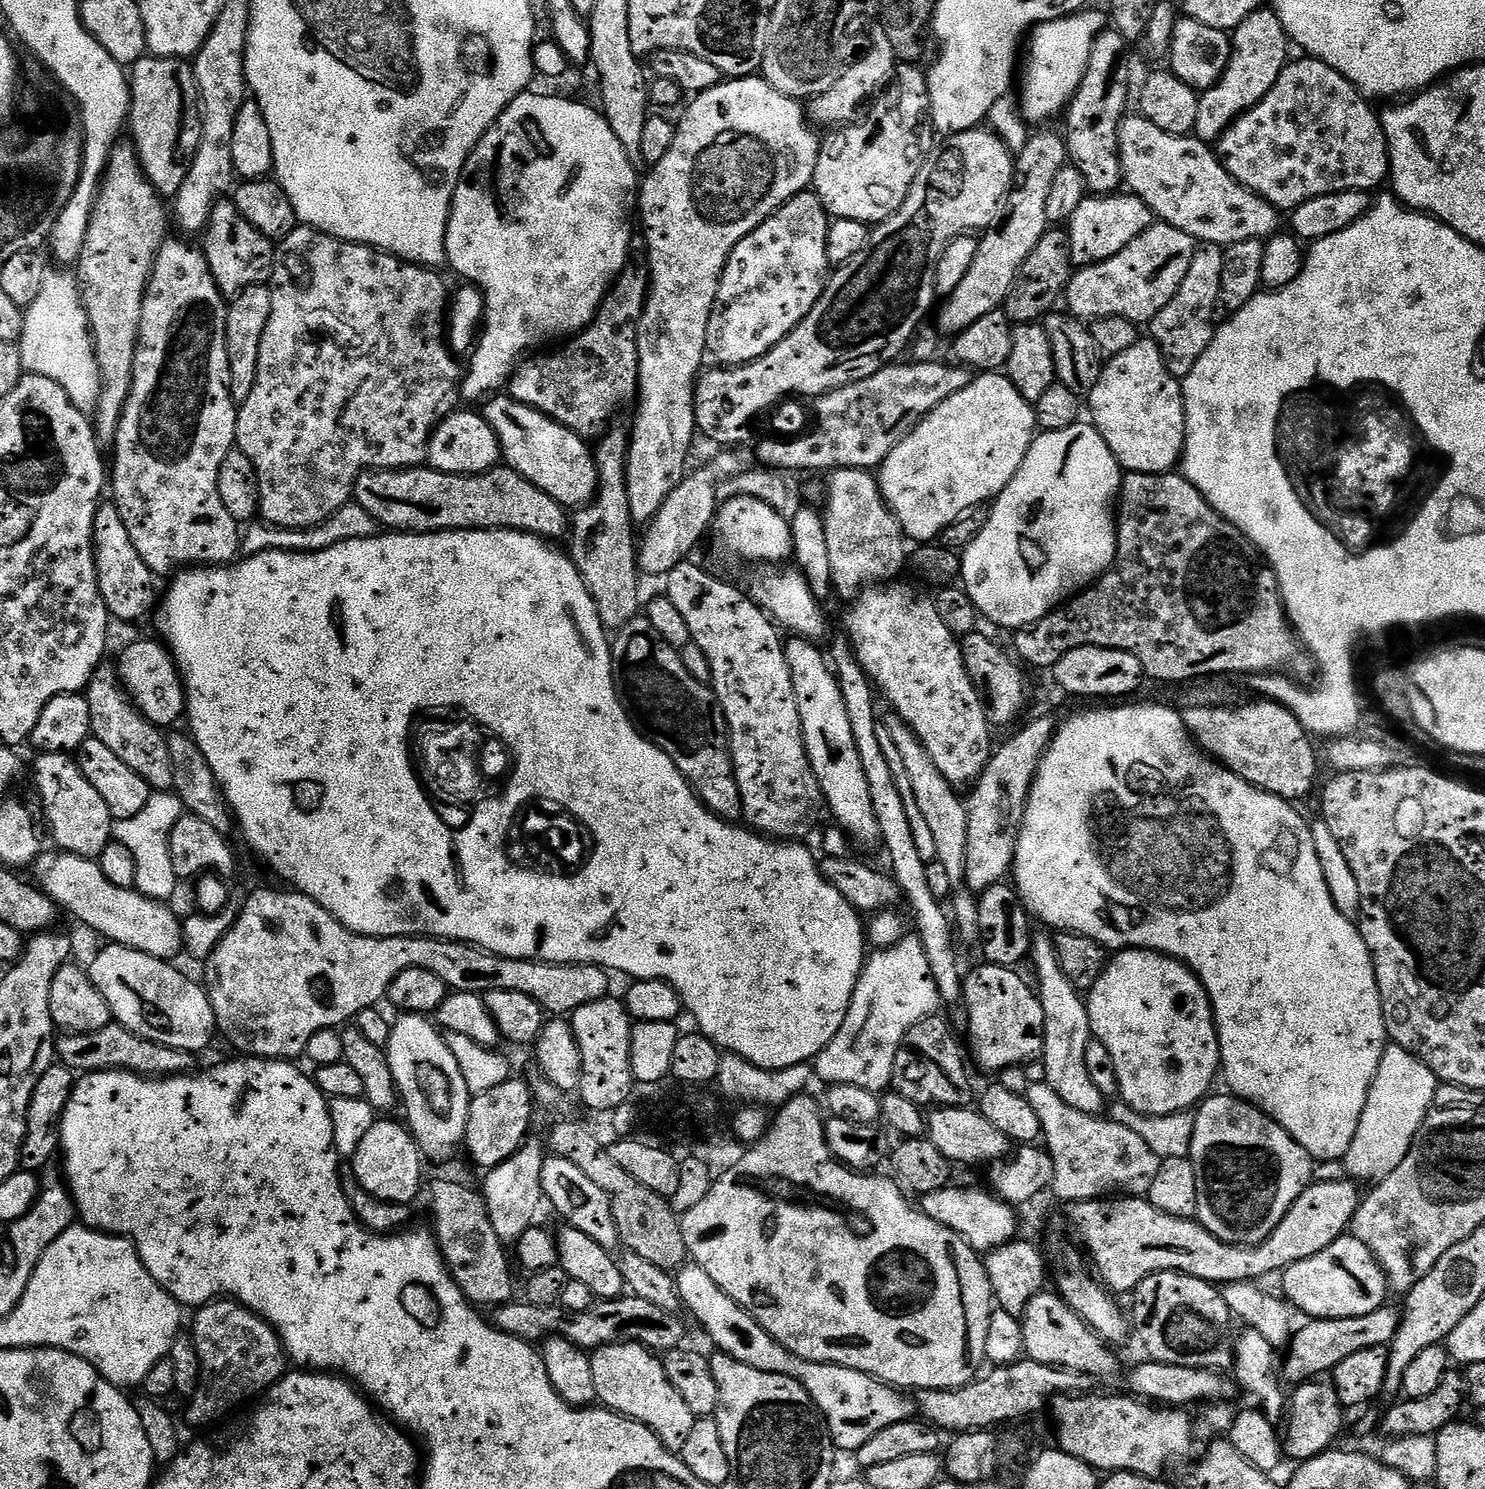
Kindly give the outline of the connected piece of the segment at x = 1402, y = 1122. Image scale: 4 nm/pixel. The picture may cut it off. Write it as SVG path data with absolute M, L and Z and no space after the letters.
M1389 1043L1382 1054L1382 1062L1378 1062L1378 1074L1368 1091L1366 1106L1362 1110L1362 1118L1358 1122L1358 1130L1354 1134L1354 1142L1350 1142L1350 1150L1346 1150L1342 1161L1347 1175L1353 1181L1372 1180L1379 1182L1386 1179L1398 1166L1402 1166L1402 1158L1410 1150L1422 1122L1428 1117L1430 1106L1434 1102L1434 1094L1438 1087L1436 1075L1430 1071L1414 1054L1402 1050L1402 1046Z

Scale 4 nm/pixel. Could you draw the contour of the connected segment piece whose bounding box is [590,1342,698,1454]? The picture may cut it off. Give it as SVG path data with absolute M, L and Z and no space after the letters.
M631 1342L603 1344L590 1357L597 1401L629 1420L637 1420L649 1428L668 1451L678 1454L686 1444L690 1430L694 1430L694 1422L698 1417L692 1413L690 1406L686 1406L682 1394L670 1386L663 1359L651 1348Z

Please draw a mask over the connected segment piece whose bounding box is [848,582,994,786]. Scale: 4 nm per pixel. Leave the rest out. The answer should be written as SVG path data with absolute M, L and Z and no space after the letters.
M885 582L861 591L853 603L857 604L848 612L848 636L852 639L850 647L879 695L892 703L891 711L923 742L930 758L934 758L934 766L938 766L938 770L942 770L942 774L954 786L971 785L980 777L994 751L994 728L989 721L985 701L968 677L961 645L942 623L935 599L919 592L912 584L900 583Z

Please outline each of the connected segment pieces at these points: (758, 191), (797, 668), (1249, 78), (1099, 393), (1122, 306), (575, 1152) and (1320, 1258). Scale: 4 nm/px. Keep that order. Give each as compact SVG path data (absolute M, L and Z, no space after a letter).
M753 74L751 76L742 76L739 78L728 78L723 82L716 84L710 90L699 93L695 97L696 100L688 109L684 112L684 117L678 120L676 124L676 137L674 138L674 146L670 146L670 150L666 153L666 158L662 158L662 162L651 165L648 177L643 177L642 183L638 188L638 204L640 200L640 216L644 219L644 240L648 243L648 260L646 259L646 267L650 277L650 283L648 286L648 300L644 303L644 309L640 315L640 321L636 323L636 345L638 346L638 378L636 379L636 391L638 393L638 399L635 401L636 404L636 417L632 420L632 428L630 427L630 439L628 442L628 469L626 470L626 494L630 494L630 514L632 515L633 525L642 526L647 525L651 522L658 514L659 510L662 509L663 503L670 498L670 494L686 477L686 473L689 471L688 467L688 455L692 452L692 439L697 439L698 429L696 427L696 405L694 403L696 398L696 382L702 371L702 365L704 356L706 360L706 353L708 352L708 327L710 326L710 314L712 313L712 307L716 301L716 295L718 294L718 286L720 285L720 279L724 273L724 267L726 262L730 258L730 254L734 250L734 246L738 246L738 242L742 242L742 238L746 238L746 234L750 234L756 229L762 222L766 222L766 218L770 218L775 212L779 210L790 198L794 198L799 192L805 191L811 185L812 175L816 169L816 163L818 162L818 154L820 153L820 145L822 143L821 137L816 137L817 129L810 123L809 117L806 115L806 108L799 99L782 94L778 90L774 90L774 86L770 86L767 80L761 78L759 75Z
M803 638L789 639L784 645L784 653L788 659L788 665L790 666L790 674L792 675L792 681L794 682L794 694L796 695L796 701L798 702L798 710L800 711L800 721L802 722L802 734L804 735L804 745L808 751L808 757L812 763L812 769L814 774L818 778L818 786L822 790L824 799L826 801L827 811L832 811L832 816L837 825L847 833L849 837L854 838L860 844L876 844L880 838L880 831L878 830L878 822L874 818L874 802L870 802L870 786L866 786L866 770L862 770L862 758L858 758L858 750L854 746L854 733L850 731L850 718L846 714L846 702L842 702L842 690L840 684L836 681L836 673L830 667L829 661L819 652L817 645L813 641L805 640Z
M1265 6L1250 14L1231 33L1232 53L1222 78L1212 88L1203 89L1198 106L1196 139L1215 142L1244 112L1254 107L1278 82L1285 64L1289 63L1290 41L1278 14Z
M1141 338L1136 341L1134 346L1130 346L1130 350L1122 350L1122 354L1111 357L1100 369L1098 382L1094 386L1092 393L1086 398L1086 408L1087 411L1088 408L1092 411L1092 417L1090 417L1091 423L1100 431L1100 436L1106 442L1106 446L1110 446L1114 458L1125 473L1145 472L1146 474L1158 474L1159 472L1170 472L1181 463L1184 454L1184 389L1181 381L1170 374L1170 370L1164 361L1164 356L1161 354L1155 340Z
M1163 222L1153 223L1146 229L1130 246L1126 246L1114 258L1103 260L1097 264L1089 264L1081 267L1068 281L1066 289L1067 311L1078 320L1091 322L1102 318L1126 318L1130 323L1137 326L1151 325L1152 319L1174 298L1178 286L1182 286L1182 278L1186 278L1186 270L1190 270L1190 262L1194 258L1198 242L1190 238L1190 234L1182 234L1174 226Z
M558 1121L546 1139L546 1148L551 1155L566 1158L566 1162L574 1162L574 1166L578 1166L578 1170L582 1170L582 1174L586 1174L586 1178L590 1178L590 1182L594 1182L602 1194L606 1194L614 1214L614 1226L618 1226L620 1243L627 1251L639 1254L664 1272L675 1273L689 1263L686 1238L680 1225L681 1217L671 1203L661 1193L648 1189L638 1182L638 1178L624 1170L615 1156L610 1154L608 1146L594 1138L587 1123Z
M1354 1234L1339 1236L1322 1250L1322 1254L1314 1254L1314 1258L1290 1265L1284 1269L1282 1279L1283 1295L1293 1305L1296 1303L1305 1312L1305 1317L1318 1320L1370 1314L1370 1310L1385 1307L1387 1300L1384 1299L1390 1296L1388 1276L1380 1269L1372 1251Z

